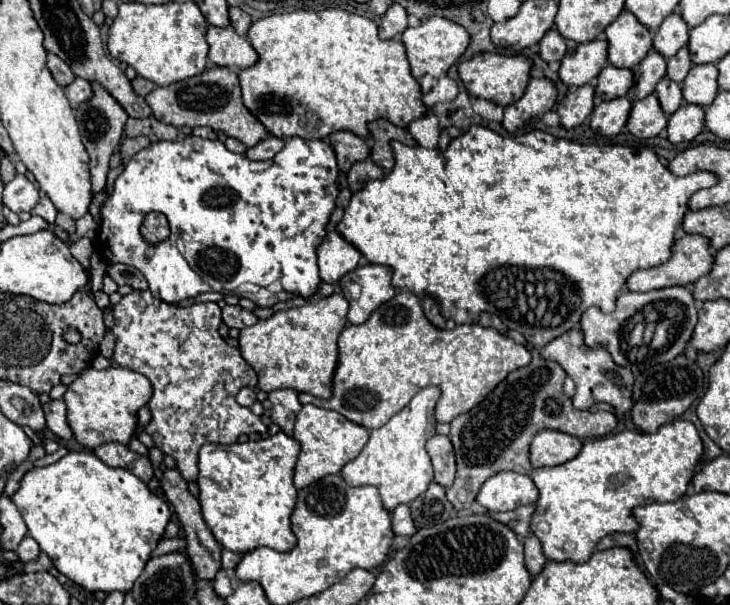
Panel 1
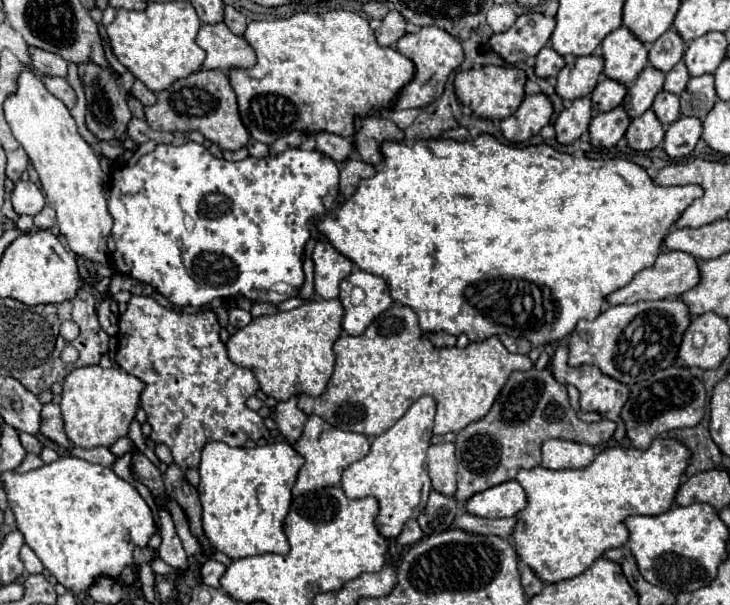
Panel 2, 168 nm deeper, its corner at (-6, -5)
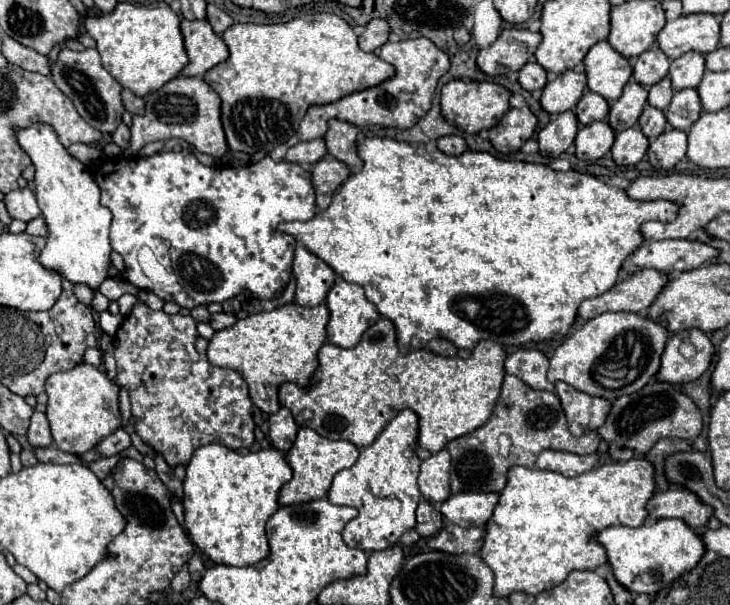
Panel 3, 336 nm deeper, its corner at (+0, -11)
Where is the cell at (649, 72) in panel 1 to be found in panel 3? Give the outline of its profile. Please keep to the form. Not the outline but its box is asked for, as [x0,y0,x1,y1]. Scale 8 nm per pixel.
[608,81,648,133]

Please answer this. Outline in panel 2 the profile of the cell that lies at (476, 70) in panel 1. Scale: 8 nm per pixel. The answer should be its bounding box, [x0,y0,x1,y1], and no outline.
[454,65,526,119]

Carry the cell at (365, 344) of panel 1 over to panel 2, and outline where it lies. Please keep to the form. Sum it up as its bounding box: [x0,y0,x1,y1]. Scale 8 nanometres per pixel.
[298,303,532,437]

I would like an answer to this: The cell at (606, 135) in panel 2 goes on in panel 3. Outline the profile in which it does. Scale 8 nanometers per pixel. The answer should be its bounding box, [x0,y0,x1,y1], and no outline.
[576,121,614,161]

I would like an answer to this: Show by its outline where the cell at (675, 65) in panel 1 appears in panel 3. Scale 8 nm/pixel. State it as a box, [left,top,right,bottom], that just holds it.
[648,77,672,109]

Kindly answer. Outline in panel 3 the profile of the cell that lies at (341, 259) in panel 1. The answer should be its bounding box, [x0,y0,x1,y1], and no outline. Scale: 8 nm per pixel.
[292,245,336,307]

